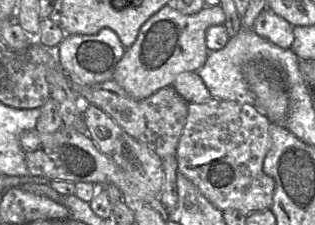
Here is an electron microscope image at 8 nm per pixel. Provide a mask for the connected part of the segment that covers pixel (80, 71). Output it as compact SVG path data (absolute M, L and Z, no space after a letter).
M103 28L96 34L66 34L58 46L59 59L70 81L90 86L112 79L114 69L121 60L126 48L117 34L109 28Z

